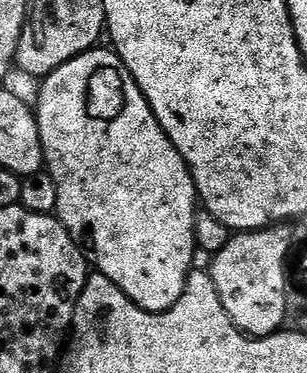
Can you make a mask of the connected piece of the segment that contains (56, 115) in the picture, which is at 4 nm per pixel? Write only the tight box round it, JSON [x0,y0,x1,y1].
[34,46,197,312]

